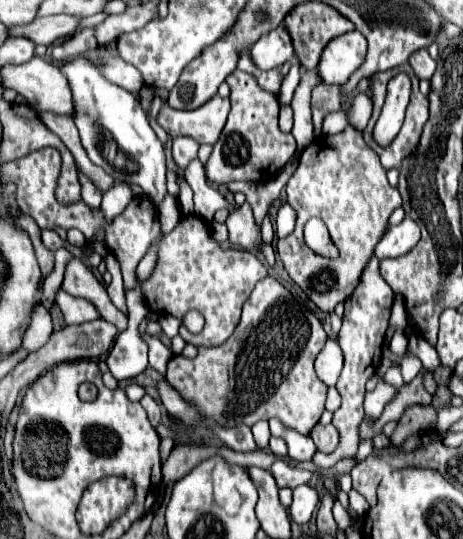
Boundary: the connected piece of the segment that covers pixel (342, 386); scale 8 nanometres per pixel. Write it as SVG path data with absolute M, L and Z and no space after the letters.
M373 256L371 262L367 264L363 278L359 282L359 286L355 288L355 292L345 300L345 314L343 314L343 326L337 334L337 344L343 350L345 356L345 366L343 372L339 376L337 382L337 390L343 398L341 408L333 414L333 424L337 426L337 430L341 432L341 444L333 454L323 454L317 452L313 462L317 466L329 468L335 462L339 462L345 456L355 456L357 446L359 446L359 426L363 422L363 396L365 396L365 385L367 380L377 372L379 362L381 362L381 344L385 338L385 330L387 330L387 322L389 322L389 314L391 314L391 304L393 304L393 290L389 288L389 284L381 278L379 274L379 260Z

